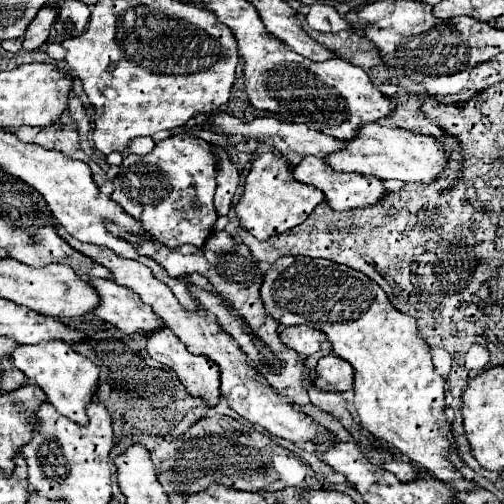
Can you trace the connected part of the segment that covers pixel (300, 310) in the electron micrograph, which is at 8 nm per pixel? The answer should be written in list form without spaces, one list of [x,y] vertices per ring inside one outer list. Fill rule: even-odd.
[[[283,256],[265,274],[261,298],[265,302],[267,314],[271,314],[283,326],[307,324],[311,328],[325,332],[329,342],[333,344],[333,354],[341,356],[353,366],[353,406],[361,420],[361,426],[367,432],[371,432],[383,444],[389,444],[391,448],[405,454],[411,462],[415,462],[415,466],[429,470],[441,482],[453,482],[451,490],[471,492],[475,488],[475,482],[467,480],[451,460],[451,452],[457,448],[457,442],[451,422],[445,416],[445,378],[439,376],[433,368],[429,346],[419,336],[419,330],[415,326],[417,320],[395,310],[387,294],[371,278],[349,266],[335,264],[329,260],[315,260],[307,256]]]

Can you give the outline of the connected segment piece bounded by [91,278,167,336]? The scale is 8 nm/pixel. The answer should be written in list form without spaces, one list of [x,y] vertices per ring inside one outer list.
[[[95,278],[91,284],[101,298],[99,308],[93,314],[113,324],[123,334],[147,336],[167,326],[149,304],[141,302],[139,294],[135,294],[133,290],[127,290],[125,286],[119,286],[113,280],[101,278]]]

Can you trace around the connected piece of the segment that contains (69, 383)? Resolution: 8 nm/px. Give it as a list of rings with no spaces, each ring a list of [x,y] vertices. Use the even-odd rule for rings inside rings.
[[[45,340],[35,346],[19,346],[13,352],[13,362],[27,376],[29,384],[39,386],[47,394],[49,402],[57,408],[57,412],[61,412],[63,416],[71,418],[81,426],[89,424],[85,408],[97,392],[99,366],[95,366],[89,358],[77,354],[63,340]]]

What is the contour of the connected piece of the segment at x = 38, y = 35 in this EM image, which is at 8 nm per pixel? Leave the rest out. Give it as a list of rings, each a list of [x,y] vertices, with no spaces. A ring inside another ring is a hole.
[[[45,4],[25,32],[23,50],[37,50],[49,38],[49,30],[55,18],[57,18],[57,10],[53,10],[53,4]]]

